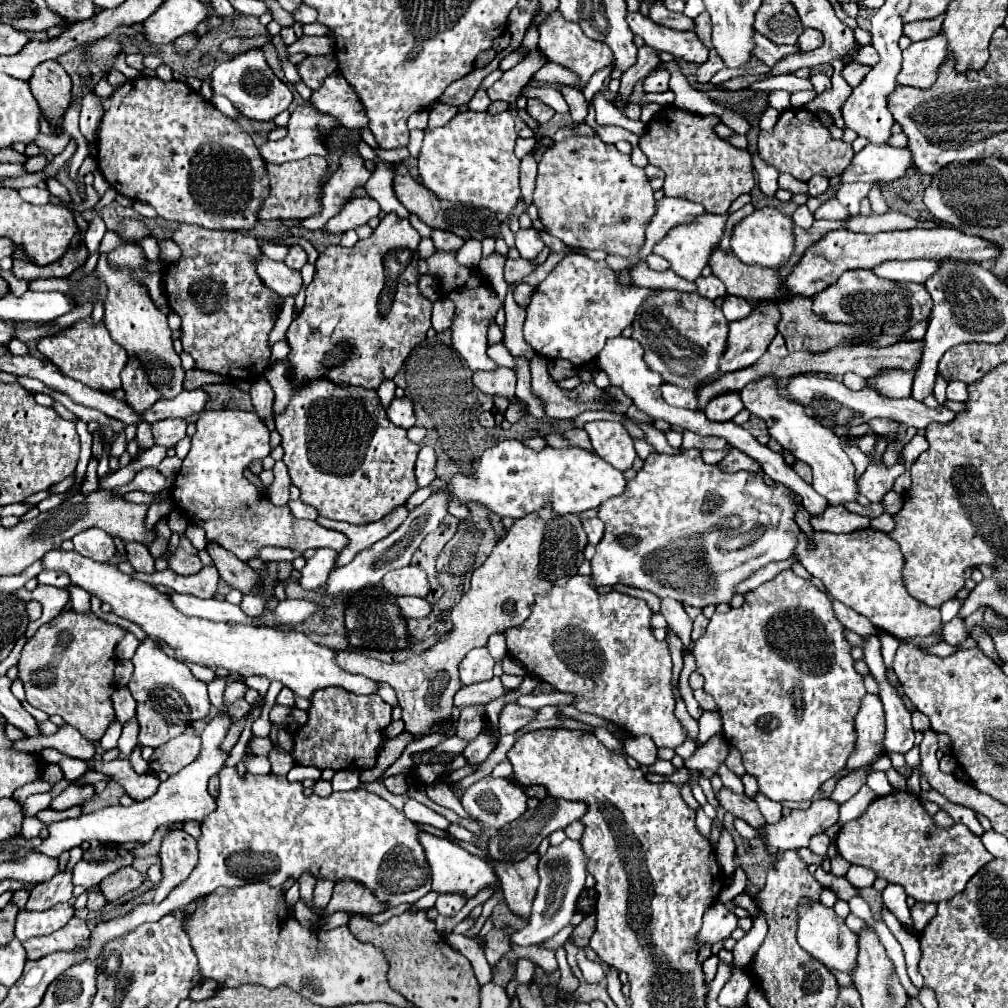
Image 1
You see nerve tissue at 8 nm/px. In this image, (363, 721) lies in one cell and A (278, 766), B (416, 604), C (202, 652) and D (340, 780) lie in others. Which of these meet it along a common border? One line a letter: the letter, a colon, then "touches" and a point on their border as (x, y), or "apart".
A: touches (293, 758)
B: apart
C: touches (343, 689)
D: touches (348, 768)

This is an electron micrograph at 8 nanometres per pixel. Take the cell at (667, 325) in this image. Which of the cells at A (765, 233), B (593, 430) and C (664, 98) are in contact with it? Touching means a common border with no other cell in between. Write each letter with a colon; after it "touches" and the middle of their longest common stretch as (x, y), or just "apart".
A: apart
B: apart
C: apart

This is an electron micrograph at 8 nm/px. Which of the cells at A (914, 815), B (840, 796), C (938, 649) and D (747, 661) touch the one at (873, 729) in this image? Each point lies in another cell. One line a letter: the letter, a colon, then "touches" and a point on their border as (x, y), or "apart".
A: apart
B: touches (860, 767)
C: apart
D: touches (855, 730)

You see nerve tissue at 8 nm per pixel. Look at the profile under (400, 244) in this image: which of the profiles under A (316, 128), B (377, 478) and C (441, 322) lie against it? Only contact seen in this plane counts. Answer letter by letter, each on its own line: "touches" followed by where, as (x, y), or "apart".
A: apart
B: touches (327, 379)
C: touches (430, 315)

